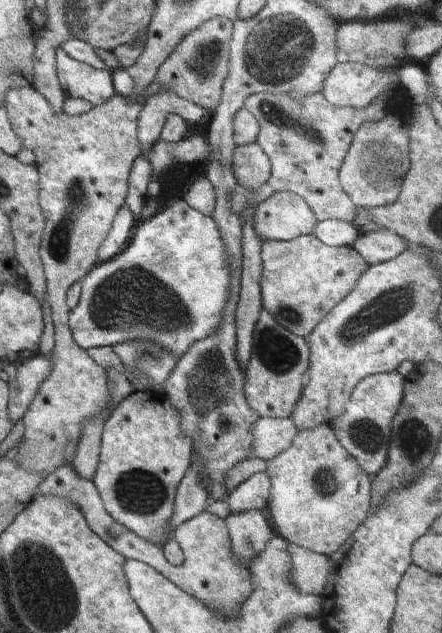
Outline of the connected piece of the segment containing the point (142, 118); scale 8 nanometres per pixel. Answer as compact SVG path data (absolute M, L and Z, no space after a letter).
M158 89L157 93L146 98L143 105L144 108L140 111L137 120L137 137L143 156L156 141L161 140L163 126L176 114L180 114L185 119L188 118L194 125L202 122L206 114L212 116L210 111L180 98L170 89Z

